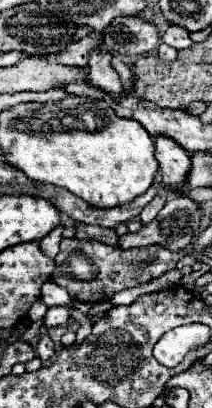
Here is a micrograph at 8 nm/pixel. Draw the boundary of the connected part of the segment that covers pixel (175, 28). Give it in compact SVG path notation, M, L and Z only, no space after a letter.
M169 25L169 29L163 35L163 43L171 45L171 47L175 47L179 51L179 49L187 49L193 41L189 39L187 29L183 29L179 25Z

